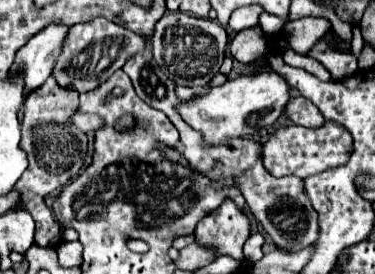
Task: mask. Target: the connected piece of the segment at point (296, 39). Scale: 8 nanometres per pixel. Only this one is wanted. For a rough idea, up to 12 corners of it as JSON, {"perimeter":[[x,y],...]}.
{"perimeter":[[322,17],[288,21],[282,35],[296,53],[308,53],[330,31]]}

